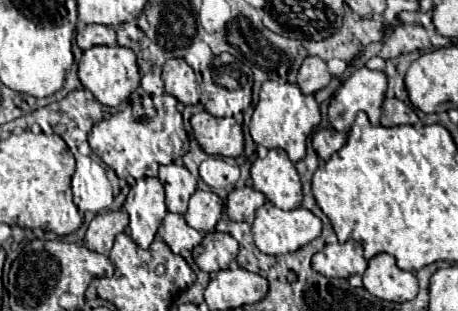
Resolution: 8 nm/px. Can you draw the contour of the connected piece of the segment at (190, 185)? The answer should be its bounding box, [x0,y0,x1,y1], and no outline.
[159,163,197,213]

